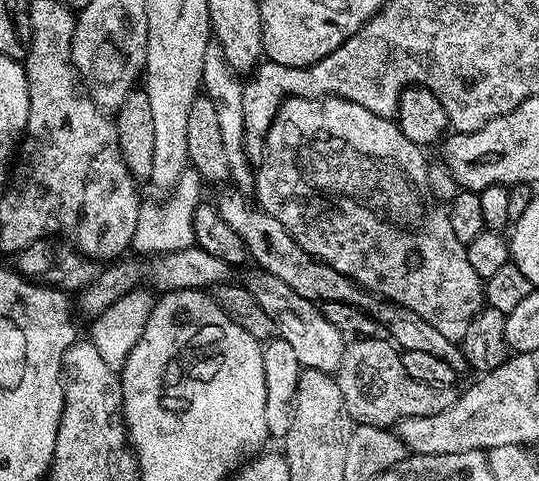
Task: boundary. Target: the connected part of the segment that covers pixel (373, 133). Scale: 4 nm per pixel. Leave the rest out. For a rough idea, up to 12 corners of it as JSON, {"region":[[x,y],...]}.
{"region":[[290,96],[254,200],[463,341],[484,281],[395,119]]}

